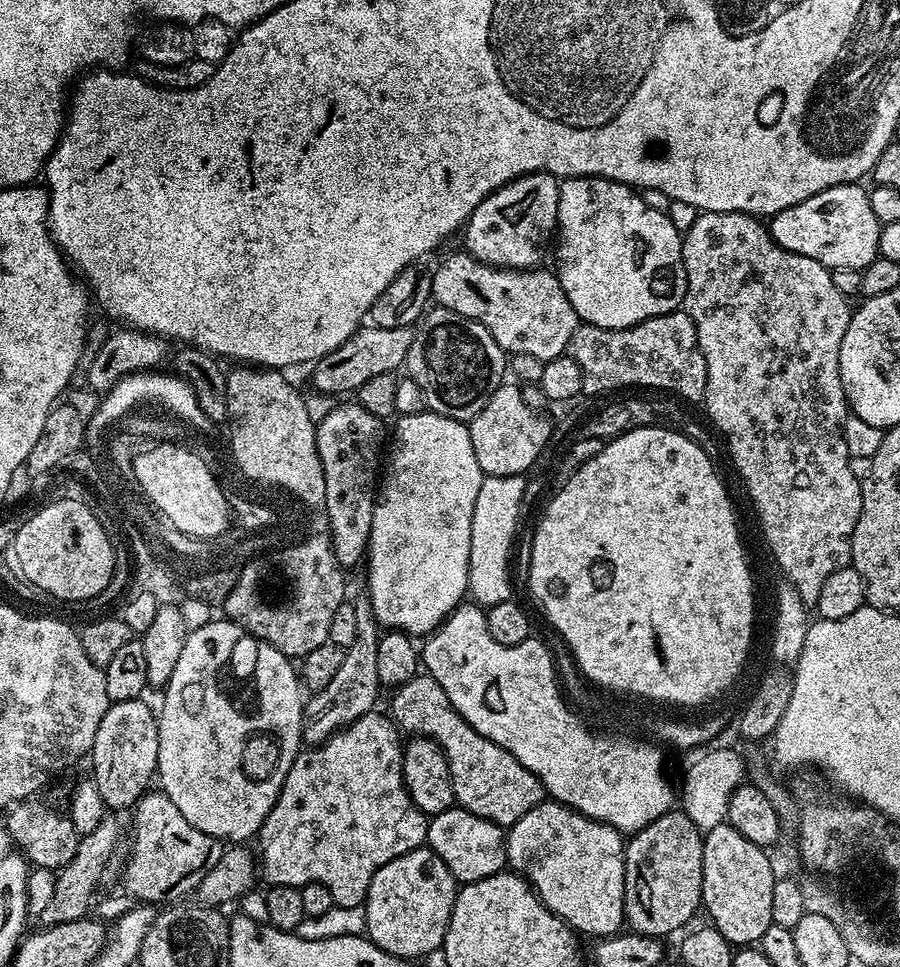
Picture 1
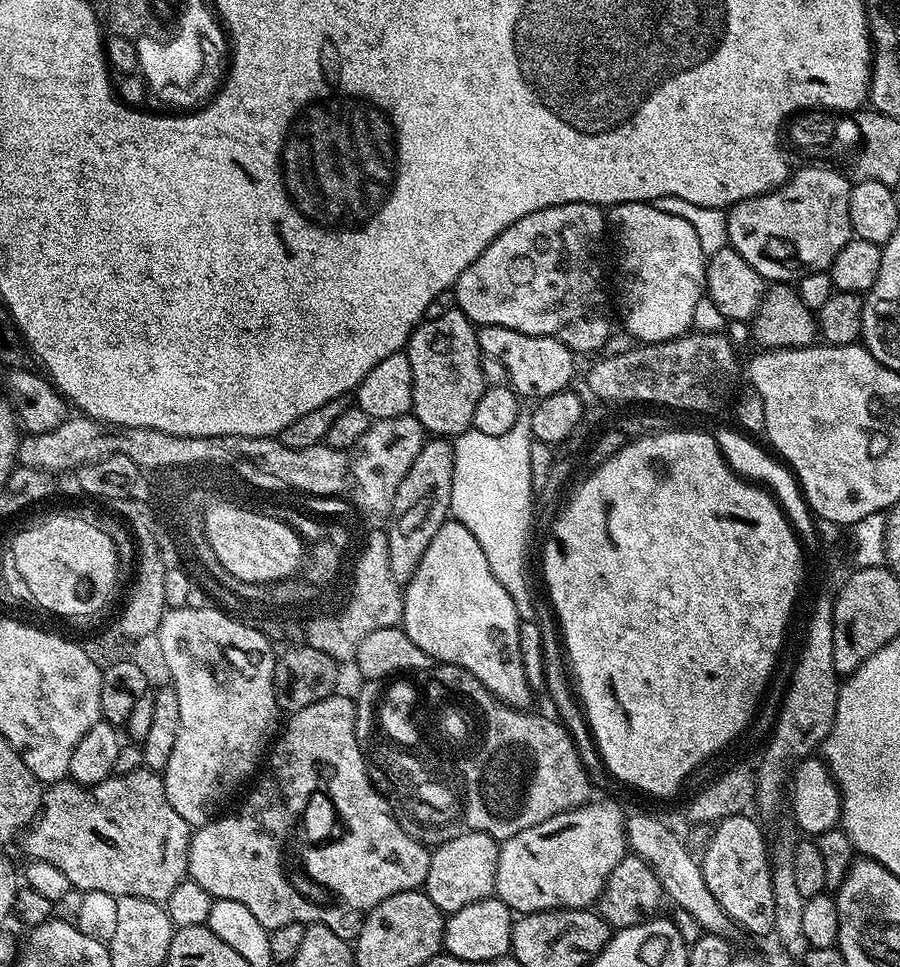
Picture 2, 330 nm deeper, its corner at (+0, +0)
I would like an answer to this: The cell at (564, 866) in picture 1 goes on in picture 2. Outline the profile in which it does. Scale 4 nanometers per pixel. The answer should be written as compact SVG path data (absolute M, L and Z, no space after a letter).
M589 802L580 808L554 814L554 818L546 818L546 822L538 822L538 826L514 834L500 844L495 895L516 914L595 905L606 886L606 878L610 878L610 870L614 870L626 854L628 835L624 832L625 823L626 812L618 805Z

